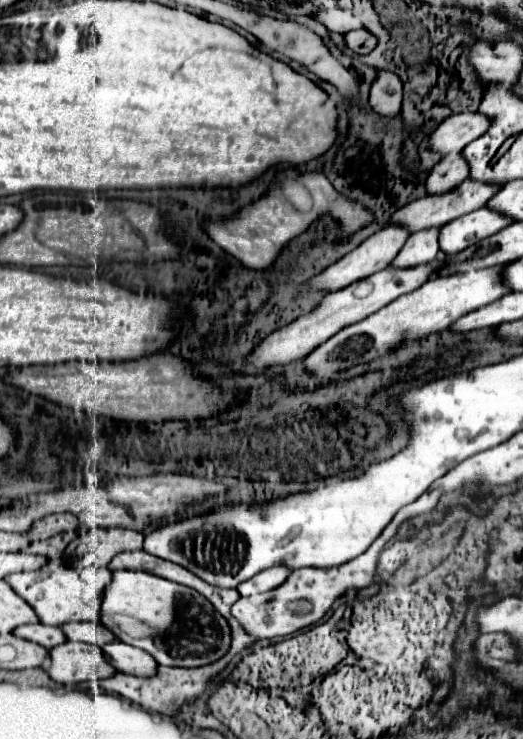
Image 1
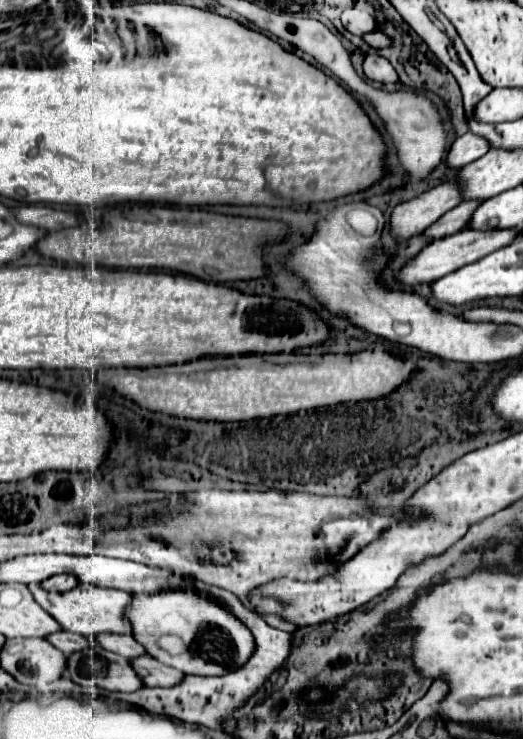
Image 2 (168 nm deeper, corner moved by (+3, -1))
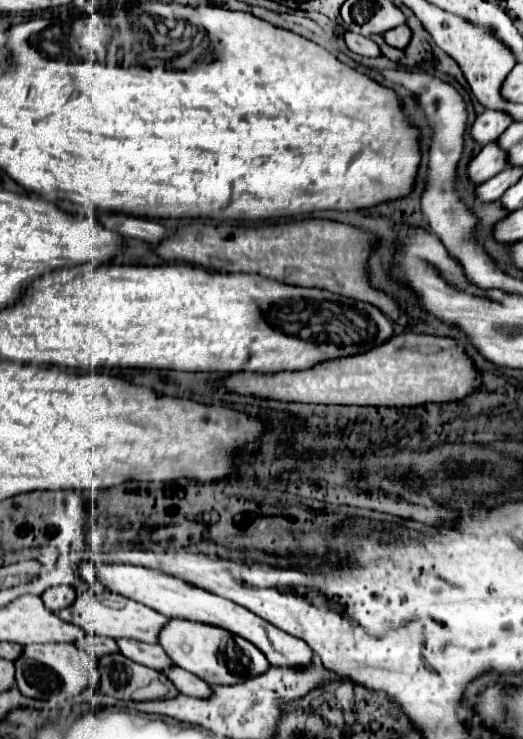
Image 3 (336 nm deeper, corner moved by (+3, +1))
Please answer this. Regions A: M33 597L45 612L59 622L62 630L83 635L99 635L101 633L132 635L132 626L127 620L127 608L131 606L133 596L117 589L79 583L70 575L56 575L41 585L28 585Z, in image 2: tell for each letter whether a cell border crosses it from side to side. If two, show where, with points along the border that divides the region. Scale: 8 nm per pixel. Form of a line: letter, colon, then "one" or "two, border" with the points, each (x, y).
A: two, border (80, 583), (61, 593), (47, 591), (42, 589), (40, 585)

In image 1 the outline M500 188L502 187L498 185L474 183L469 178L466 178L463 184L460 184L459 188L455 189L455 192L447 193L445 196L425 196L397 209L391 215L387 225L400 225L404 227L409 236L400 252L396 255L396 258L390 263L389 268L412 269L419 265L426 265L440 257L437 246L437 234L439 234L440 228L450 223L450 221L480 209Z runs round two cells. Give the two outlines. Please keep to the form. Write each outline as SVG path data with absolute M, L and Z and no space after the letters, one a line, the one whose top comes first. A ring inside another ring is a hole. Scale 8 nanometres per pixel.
M466 178L463 184L459 185L459 188L455 189L455 192L447 193L445 196L425 196L420 199L411 201L408 205L397 209L388 220L387 225L400 225L406 229L409 235L418 233L419 231L431 228L441 228L444 225L459 219L463 215L472 213L476 209L483 207L485 202L489 201L489 198L493 197L493 194L502 188L498 185L485 185L474 183Z
M431 228L409 235L396 258L390 263L389 268L412 269L419 265L426 265L440 257L437 246L439 232L440 228Z

